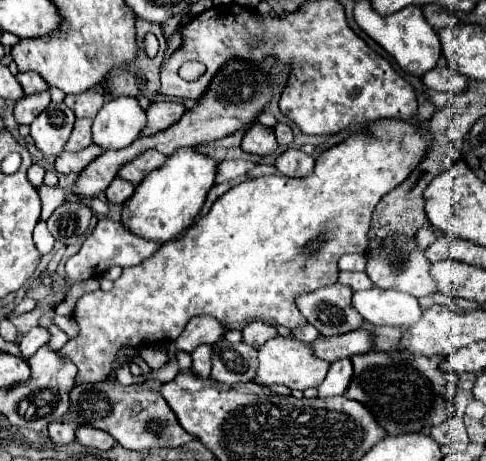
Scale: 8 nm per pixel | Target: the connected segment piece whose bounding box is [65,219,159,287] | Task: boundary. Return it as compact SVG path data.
M99 219L97 227L93 229L93 233L85 239L83 247L79 249L79 253L75 253L73 257L67 259L65 263L65 271L67 271L67 287L75 281L83 281L95 275L101 275L105 269L119 265L119 267L131 267L131 265L139 265L143 259L147 259L149 255L153 255L159 249L159 243L141 239L133 233L129 233L127 227L123 227L119 221L109 221L109 219Z

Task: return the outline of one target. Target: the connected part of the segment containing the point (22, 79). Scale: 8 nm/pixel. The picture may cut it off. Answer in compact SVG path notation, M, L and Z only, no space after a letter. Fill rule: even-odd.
M29 71L29 73L17 73L15 77L17 77L17 81L23 85L25 95L41 93L41 91L49 89L49 85L47 85L47 83L45 83L37 73L33 73L33 71Z

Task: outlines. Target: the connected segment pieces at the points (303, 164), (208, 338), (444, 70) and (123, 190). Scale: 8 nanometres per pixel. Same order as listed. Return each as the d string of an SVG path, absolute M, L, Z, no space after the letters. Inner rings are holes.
M287 149L275 161L277 171L287 177L307 177L313 173L313 165L315 165L315 159L303 153L301 149Z
M199 315L187 323L179 339L175 341L175 351L195 351L195 347L203 343L217 343L227 329L223 329L223 323L219 319L211 319L209 315Z
M445 59L439 61L437 67L433 67L431 71L423 75L423 83L437 91L455 91L457 93L461 89L467 89L467 77L459 75L459 71L451 71Z
M115 177L105 191L105 197L109 203L125 203L133 195L133 191L135 191L133 183L127 183L125 179Z

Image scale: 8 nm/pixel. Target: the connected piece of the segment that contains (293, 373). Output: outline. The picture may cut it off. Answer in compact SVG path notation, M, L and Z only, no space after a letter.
M281 337L279 339L269 339L261 349L259 349L259 369L257 369L257 379L255 383L261 385L285 385L289 389L299 389L305 391L309 387L319 387L319 383L325 379L327 375L327 367L331 363L327 363L325 359L315 359L315 355L311 355L311 345L297 341L295 337Z

